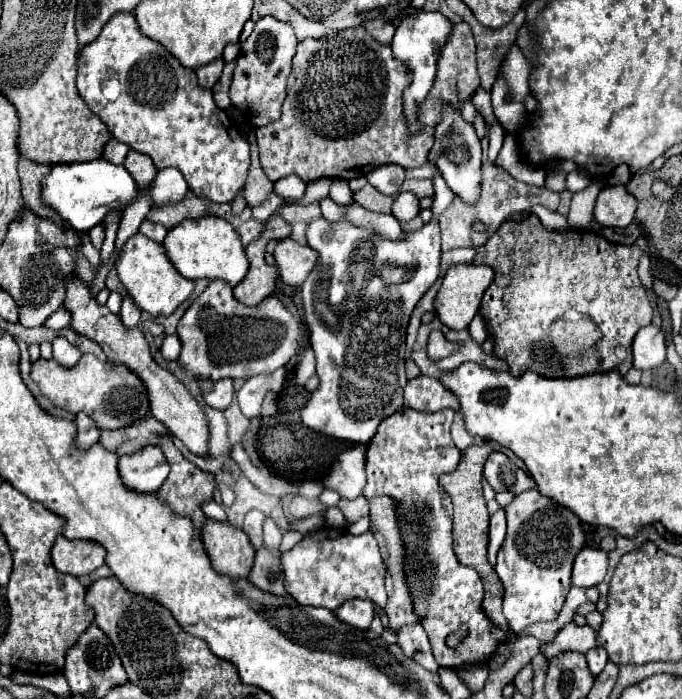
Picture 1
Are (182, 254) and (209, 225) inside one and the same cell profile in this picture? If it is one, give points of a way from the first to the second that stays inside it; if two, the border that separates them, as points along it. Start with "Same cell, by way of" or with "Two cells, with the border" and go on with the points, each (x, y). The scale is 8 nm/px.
Same cell, by way of (187, 249)

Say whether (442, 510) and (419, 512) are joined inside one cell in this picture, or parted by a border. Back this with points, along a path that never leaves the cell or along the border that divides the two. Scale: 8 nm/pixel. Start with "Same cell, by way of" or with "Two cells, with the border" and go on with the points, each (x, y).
Same cell, by way of (431, 518)

